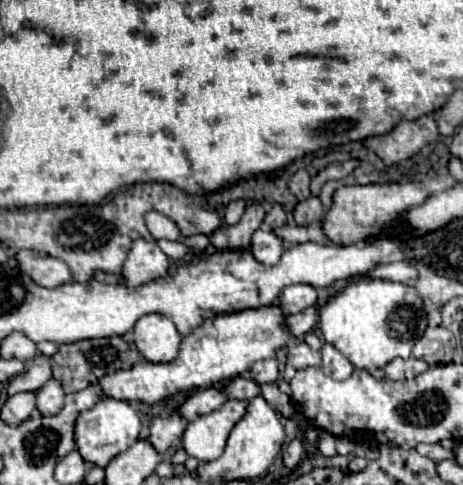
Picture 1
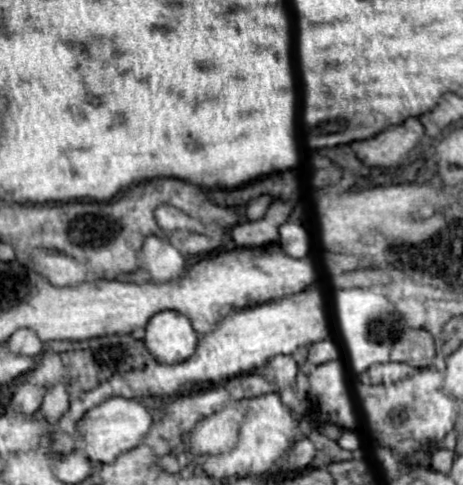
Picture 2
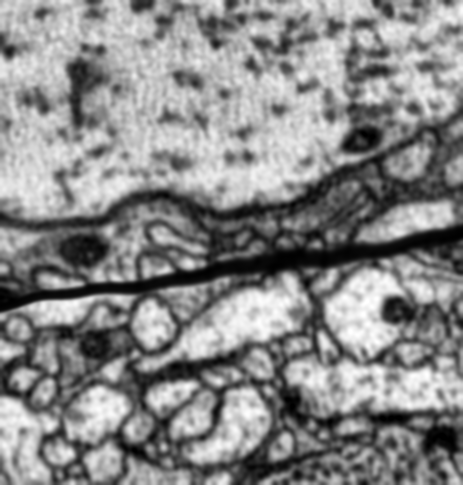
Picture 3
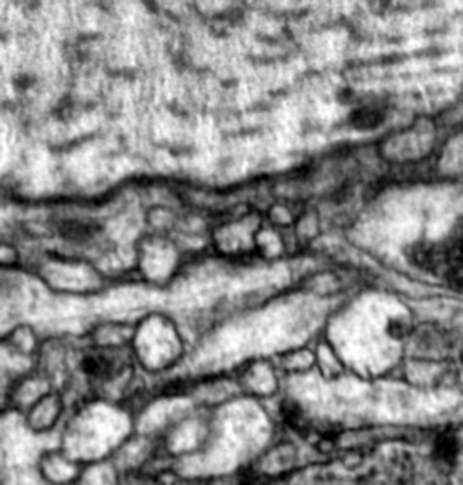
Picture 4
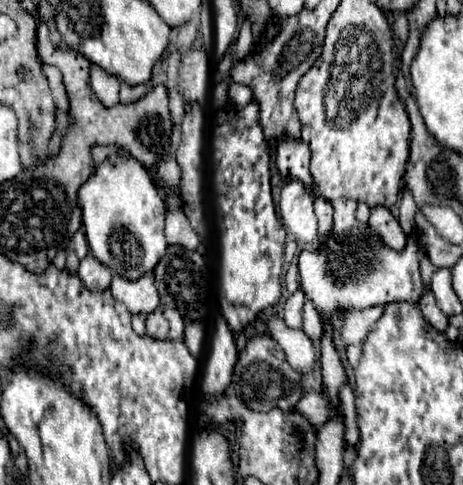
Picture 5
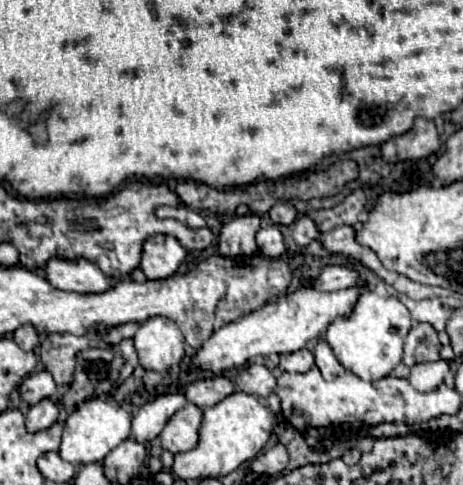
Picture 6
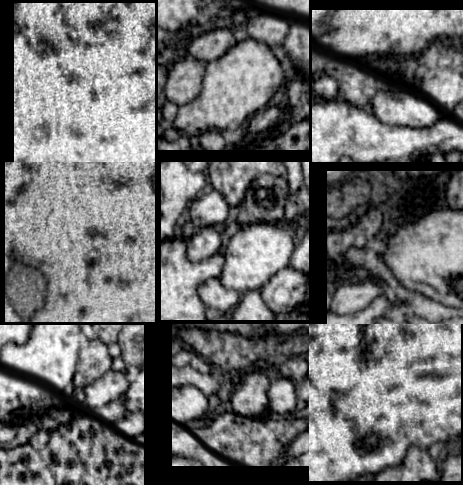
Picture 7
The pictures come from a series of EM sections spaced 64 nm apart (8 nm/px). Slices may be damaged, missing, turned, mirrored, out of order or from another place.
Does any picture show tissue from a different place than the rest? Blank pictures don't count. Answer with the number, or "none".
5

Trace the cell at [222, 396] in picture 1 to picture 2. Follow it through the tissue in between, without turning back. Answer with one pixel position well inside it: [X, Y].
[189, 412]

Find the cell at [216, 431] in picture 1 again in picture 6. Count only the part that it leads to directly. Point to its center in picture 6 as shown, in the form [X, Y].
[182, 435]

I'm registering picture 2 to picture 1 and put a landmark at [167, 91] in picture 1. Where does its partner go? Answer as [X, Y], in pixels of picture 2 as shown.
[187, 87]

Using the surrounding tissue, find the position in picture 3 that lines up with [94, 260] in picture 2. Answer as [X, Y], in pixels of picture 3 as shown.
[88, 278]

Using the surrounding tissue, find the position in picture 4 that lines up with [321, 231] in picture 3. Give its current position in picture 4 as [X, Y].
[315, 201]

